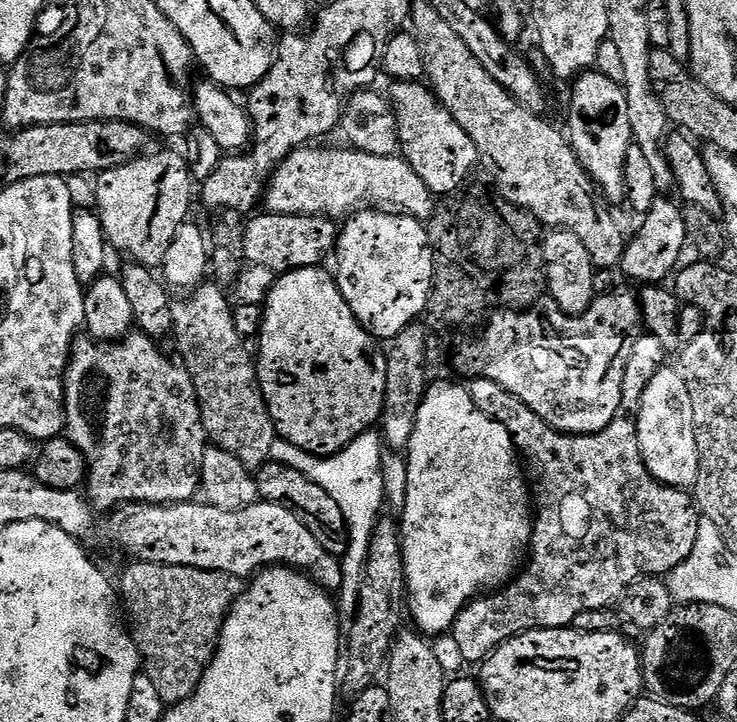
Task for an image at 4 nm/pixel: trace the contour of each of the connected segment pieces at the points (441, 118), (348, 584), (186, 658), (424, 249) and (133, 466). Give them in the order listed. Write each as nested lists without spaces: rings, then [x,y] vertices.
[[[397,80],[391,86],[390,103],[398,122],[399,155],[412,167],[414,174],[426,182],[433,197],[443,198],[459,193],[476,170],[474,161],[480,151],[474,138],[458,126],[456,119],[448,113],[427,83]]]
[[[376,430],[362,433],[347,448],[332,456],[315,456],[313,452],[304,452],[288,440],[279,438],[274,446],[270,446],[270,457],[275,463],[290,466],[298,470],[298,474],[306,474],[310,482],[318,482],[318,486],[322,486],[322,490],[326,490],[326,494],[330,494],[330,498],[334,498],[334,502],[338,502],[338,507],[342,509],[348,523],[348,549],[342,557],[344,588],[348,590],[359,589],[364,583],[364,568],[367,566],[374,530],[382,519],[383,512],[380,511],[386,508],[380,461],[385,451],[381,433]]]
[[[129,563],[124,577],[118,580],[118,592],[122,597],[122,608],[130,625],[132,640],[138,646],[142,668],[153,680],[155,689],[165,705],[171,706],[190,698],[202,682],[204,671],[214,658],[220,631],[234,601],[240,597],[246,584],[241,577],[222,574],[214,570],[198,570],[190,566],[166,566],[165,564]]]
[[[360,210],[355,214],[347,217],[343,221],[342,227],[338,232],[336,242],[336,250],[334,253],[334,261],[336,260],[336,268],[334,267],[334,275],[336,277],[336,285],[340,287],[342,298],[346,298],[346,306],[350,306],[350,310],[354,314],[354,318],[358,318],[358,322],[365,328],[371,336],[376,337],[380,342],[391,342],[395,340],[396,335],[417,319],[419,312],[423,313],[428,307],[428,299],[432,296],[432,279],[436,273],[436,264],[432,261],[432,247],[428,245],[428,229],[419,220],[415,220],[413,216],[397,214],[392,210]]]
[[[139,330],[129,332],[119,342],[101,342],[93,340],[87,334],[77,335],[76,339],[72,341],[68,368],[64,371],[64,432],[66,439],[84,456],[88,467],[86,495],[91,500],[92,507],[97,510],[115,510],[126,504],[186,504],[195,497],[192,496],[195,492],[197,494],[201,491],[200,467],[203,462],[206,437],[200,403],[187,368],[175,359],[172,361],[160,347],[157,341]]]

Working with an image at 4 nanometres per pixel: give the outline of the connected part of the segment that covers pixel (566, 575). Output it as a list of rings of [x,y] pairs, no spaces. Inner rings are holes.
[[[476,379],[467,385],[467,390],[472,396],[472,401],[478,406],[478,410],[482,410],[488,417],[494,418],[494,422],[502,422],[502,426],[506,426],[508,433],[514,437],[516,451],[526,465],[526,476],[530,481],[530,492],[534,497],[534,523],[532,526],[530,559],[523,565],[519,575],[505,584],[503,588],[471,600],[460,611],[458,618],[452,624],[450,635],[454,638],[454,642],[458,642],[458,650],[462,650],[462,658],[469,665],[479,665],[492,655],[495,648],[502,646],[510,638],[521,636],[524,632],[529,632],[535,628],[567,628],[575,625],[578,614],[586,614],[594,610],[619,605],[623,601],[624,593],[627,592],[628,587],[636,583],[637,580],[643,580],[645,576],[663,577],[676,569],[690,554],[690,550],[694,550],[694,542],[698,542],[698,526],[702,519],[701,513],[698,511],[698,505],[691,495],[678,494],[677,489],[671,488],[670,485],[663,484],[661,480],[652,477],[646,462],[642,458],[642,450],[638,446],[635,415],[621,414],[616,416],[614,422],[610,422],[610,426],[606,426],[606,430],[595,432],[589,436],[566,436],[563,432],[554,430],[546,422],[542,422],[542,418],[538,418],[538,414],[534,414],[534,410],[530,410],[530,406],[526,406],[520,399],[515,398],[496,382],[489,379]]]

